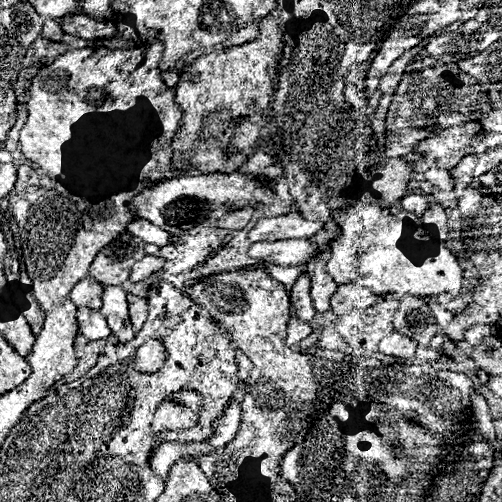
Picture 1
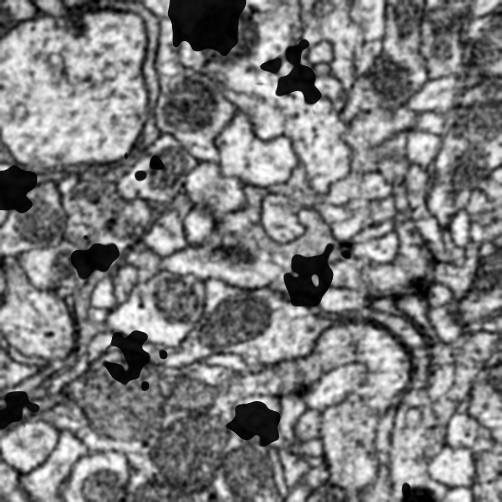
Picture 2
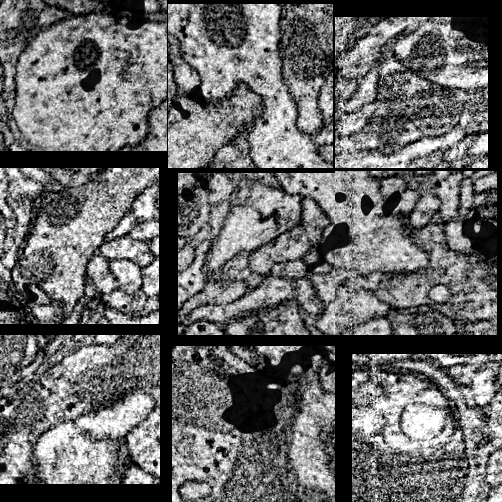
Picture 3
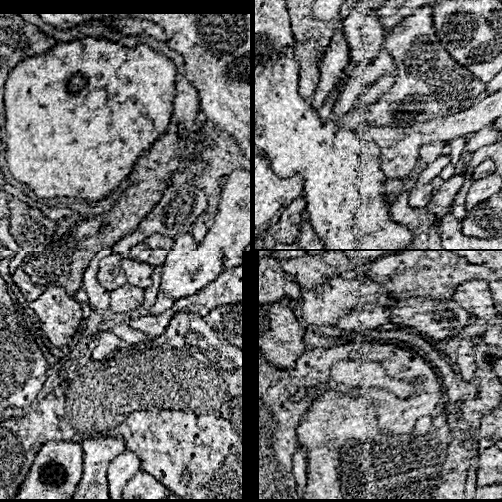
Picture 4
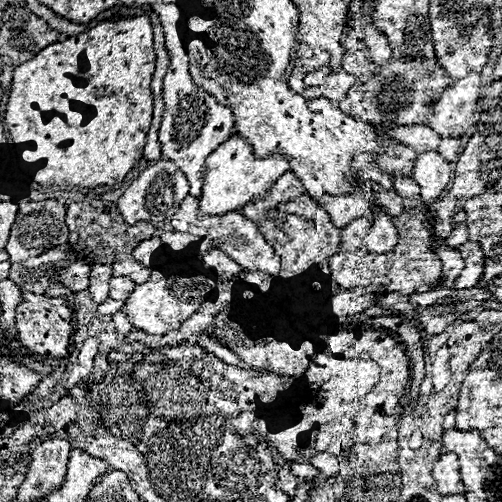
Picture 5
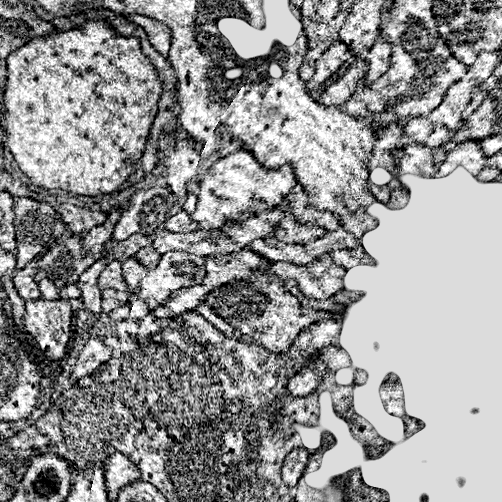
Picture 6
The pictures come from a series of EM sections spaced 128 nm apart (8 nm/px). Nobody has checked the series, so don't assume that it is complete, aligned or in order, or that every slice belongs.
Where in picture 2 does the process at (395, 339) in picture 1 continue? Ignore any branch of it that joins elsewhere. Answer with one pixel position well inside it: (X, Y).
(334, 300)

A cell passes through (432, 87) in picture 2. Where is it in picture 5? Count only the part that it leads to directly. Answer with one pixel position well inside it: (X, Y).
(457, 108)

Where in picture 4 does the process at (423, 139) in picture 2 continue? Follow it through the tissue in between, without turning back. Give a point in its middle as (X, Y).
(419, 197)

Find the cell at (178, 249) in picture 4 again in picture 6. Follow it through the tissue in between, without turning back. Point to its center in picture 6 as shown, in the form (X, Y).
(179, 223)

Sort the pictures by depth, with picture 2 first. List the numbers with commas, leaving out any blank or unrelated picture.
2, 5, 6, 4, 3, 1

